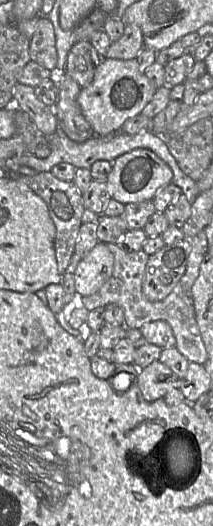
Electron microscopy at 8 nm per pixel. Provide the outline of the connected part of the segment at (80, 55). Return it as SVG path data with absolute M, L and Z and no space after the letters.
M78 41L67 54L65 72L82 88L86 87L93 81L102 59L89 41Z

